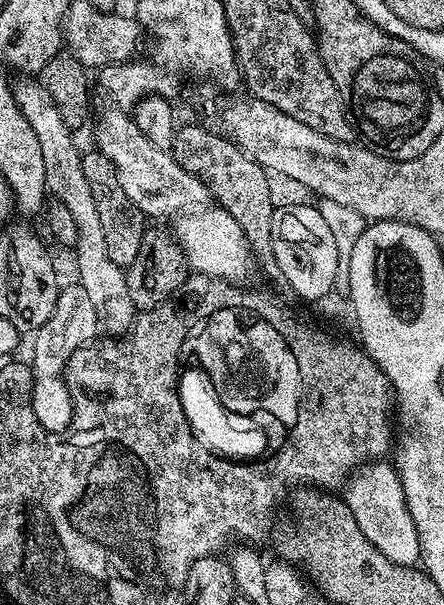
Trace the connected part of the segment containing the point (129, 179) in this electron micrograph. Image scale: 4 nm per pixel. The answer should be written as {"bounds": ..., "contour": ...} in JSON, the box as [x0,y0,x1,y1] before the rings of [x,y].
{"bounds":[95,108,209,217],"contour":[[[109,108],[103,111],[98,121],[95,148],[112,161],[124,195],[132,200],[138,210],[148,217],[174,217],[201,208],[209,202],[207,188],[194,175],[180,167],[169,150],[156,147],[150,142],[127,110]]]}

